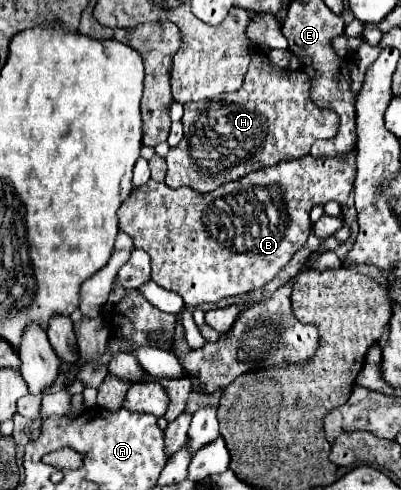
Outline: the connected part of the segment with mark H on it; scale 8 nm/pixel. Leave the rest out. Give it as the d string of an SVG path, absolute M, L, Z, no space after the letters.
M253 53L243 85L235 93L221 93L219 97L211 101L185 103L185 115L181 119L183 139L177 147L173 147L165 155L165 161L167 161L165 183L171 189L191 187L193 191L205 195L205 193L215 191L223 183L241 179L243 175L251 171L275 165L283 159L287 161L287 159L299 159L299 157L309 155L313 141L335 137L337 127L339 127L339 117L333 111L319 109L311 101L309 89L311 89L311 81L301 69L297 71L279 69L271 65L265 53Z

